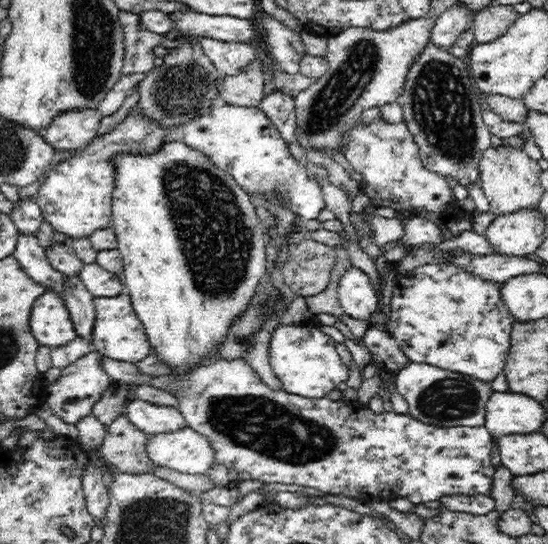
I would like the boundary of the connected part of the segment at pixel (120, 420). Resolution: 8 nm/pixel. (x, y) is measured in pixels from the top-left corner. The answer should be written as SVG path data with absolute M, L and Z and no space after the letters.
M126 413L117 416L117 418L107 427L108 433L103 439L102 445L97 452L104 462L112 468L114 472L119 473L147 473L154 466L154 462L147 456L145 446L149 436L141 432L128 418Z

